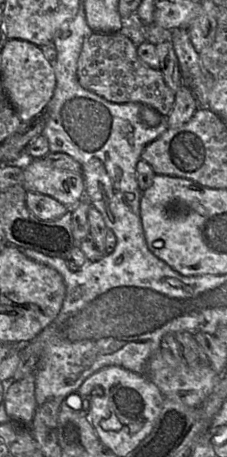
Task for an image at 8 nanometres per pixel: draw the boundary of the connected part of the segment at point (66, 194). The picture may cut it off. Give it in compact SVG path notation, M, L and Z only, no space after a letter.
M44 158L32 159L24 166L23 187L27 192L48 195L68 209L85 195L82 174L56 168Z

